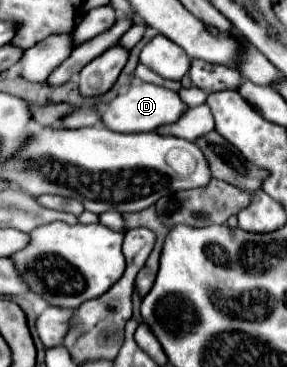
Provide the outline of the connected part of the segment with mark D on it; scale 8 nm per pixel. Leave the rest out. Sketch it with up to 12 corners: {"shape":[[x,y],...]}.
{"shape":[[133,83],[103,111],[117,133],[177,123],[187,105],[179,93]]}

